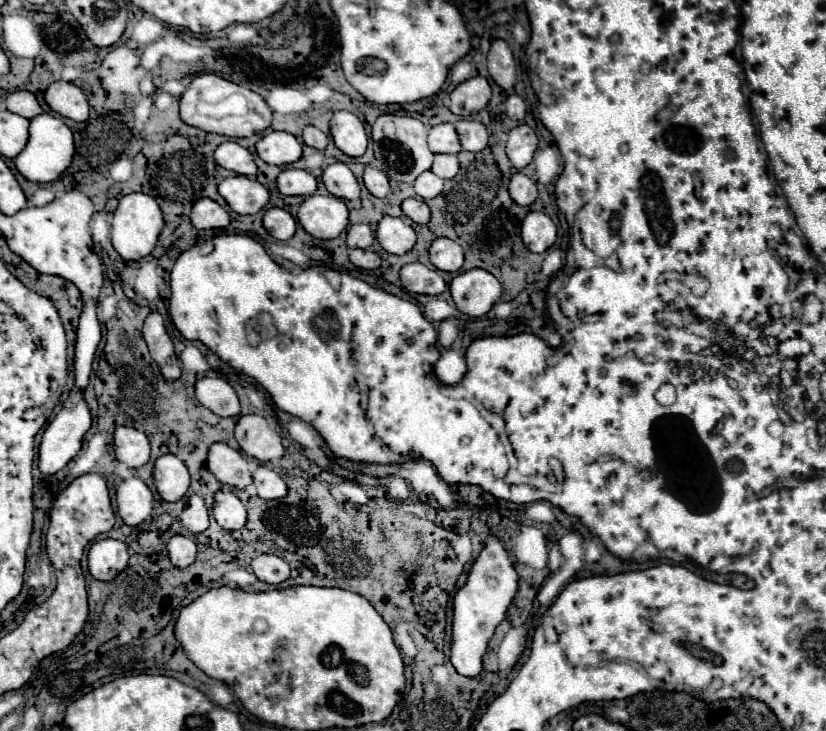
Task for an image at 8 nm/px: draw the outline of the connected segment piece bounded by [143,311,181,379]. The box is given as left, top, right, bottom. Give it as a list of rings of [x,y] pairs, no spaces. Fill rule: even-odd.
[[[151,311],[149,317],[145,319],[145,327],[143,327],[143,337],[149,345],[151,357],[153,361],[159,365],[161,373],[165,379],[179,379],[181,369],[179,369],[179,361],[175,357],[173,351],[173,343],[165,331],[163,325],[163,317],[157,311]]]

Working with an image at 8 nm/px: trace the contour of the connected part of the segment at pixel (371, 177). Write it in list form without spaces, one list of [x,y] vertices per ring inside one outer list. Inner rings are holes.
[[[367,167],[363,173],[363,181],[365,181],[365,187],[369,189],[371,195],[375,195],[375,197],[389,195],[389,179],[383,171],[379,171],[375,167]]]

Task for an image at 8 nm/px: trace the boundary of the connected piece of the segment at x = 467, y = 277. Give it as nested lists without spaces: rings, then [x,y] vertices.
[[[471,269],[459,273],[451,281],[449,291],[461,313],[471,317],[481,317],[499,301],[501,283],[489,271]]]

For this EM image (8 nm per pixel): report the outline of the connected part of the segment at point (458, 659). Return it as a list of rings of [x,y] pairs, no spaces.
[[[489,537],[485,549],[473,563],[467,583],[457,591],[453,599],[453,643],[451,643],[451,663],[461,675],[475,677],[481,673],[481,659],[487,651],[487,643],[495,633],[495,627],[505,619],[507,607],[517,593],[517,573],[509,561],[507,551],[501,547],[499,539]]]

